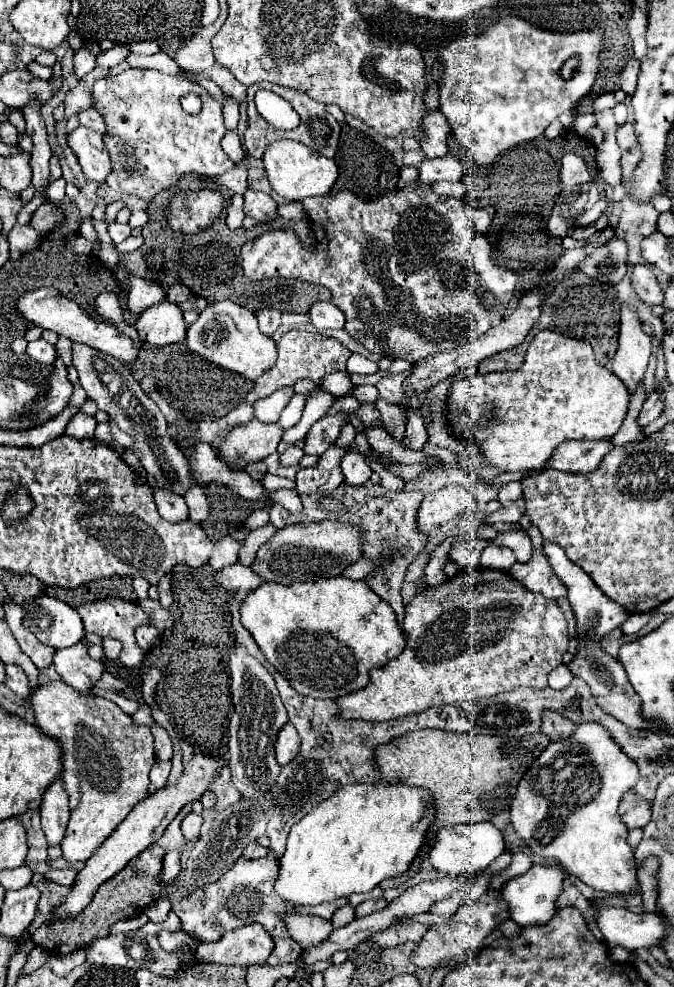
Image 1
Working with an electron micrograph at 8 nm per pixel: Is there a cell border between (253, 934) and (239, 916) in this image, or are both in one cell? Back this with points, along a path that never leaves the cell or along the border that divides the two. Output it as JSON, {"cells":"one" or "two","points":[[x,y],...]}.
{"cells":"two","points":[[201,942],[214,942],[221,939],[222,935],[225,935],[228,931],[235,931],[246,925],[260,924],[270,934],[275,945]]}

